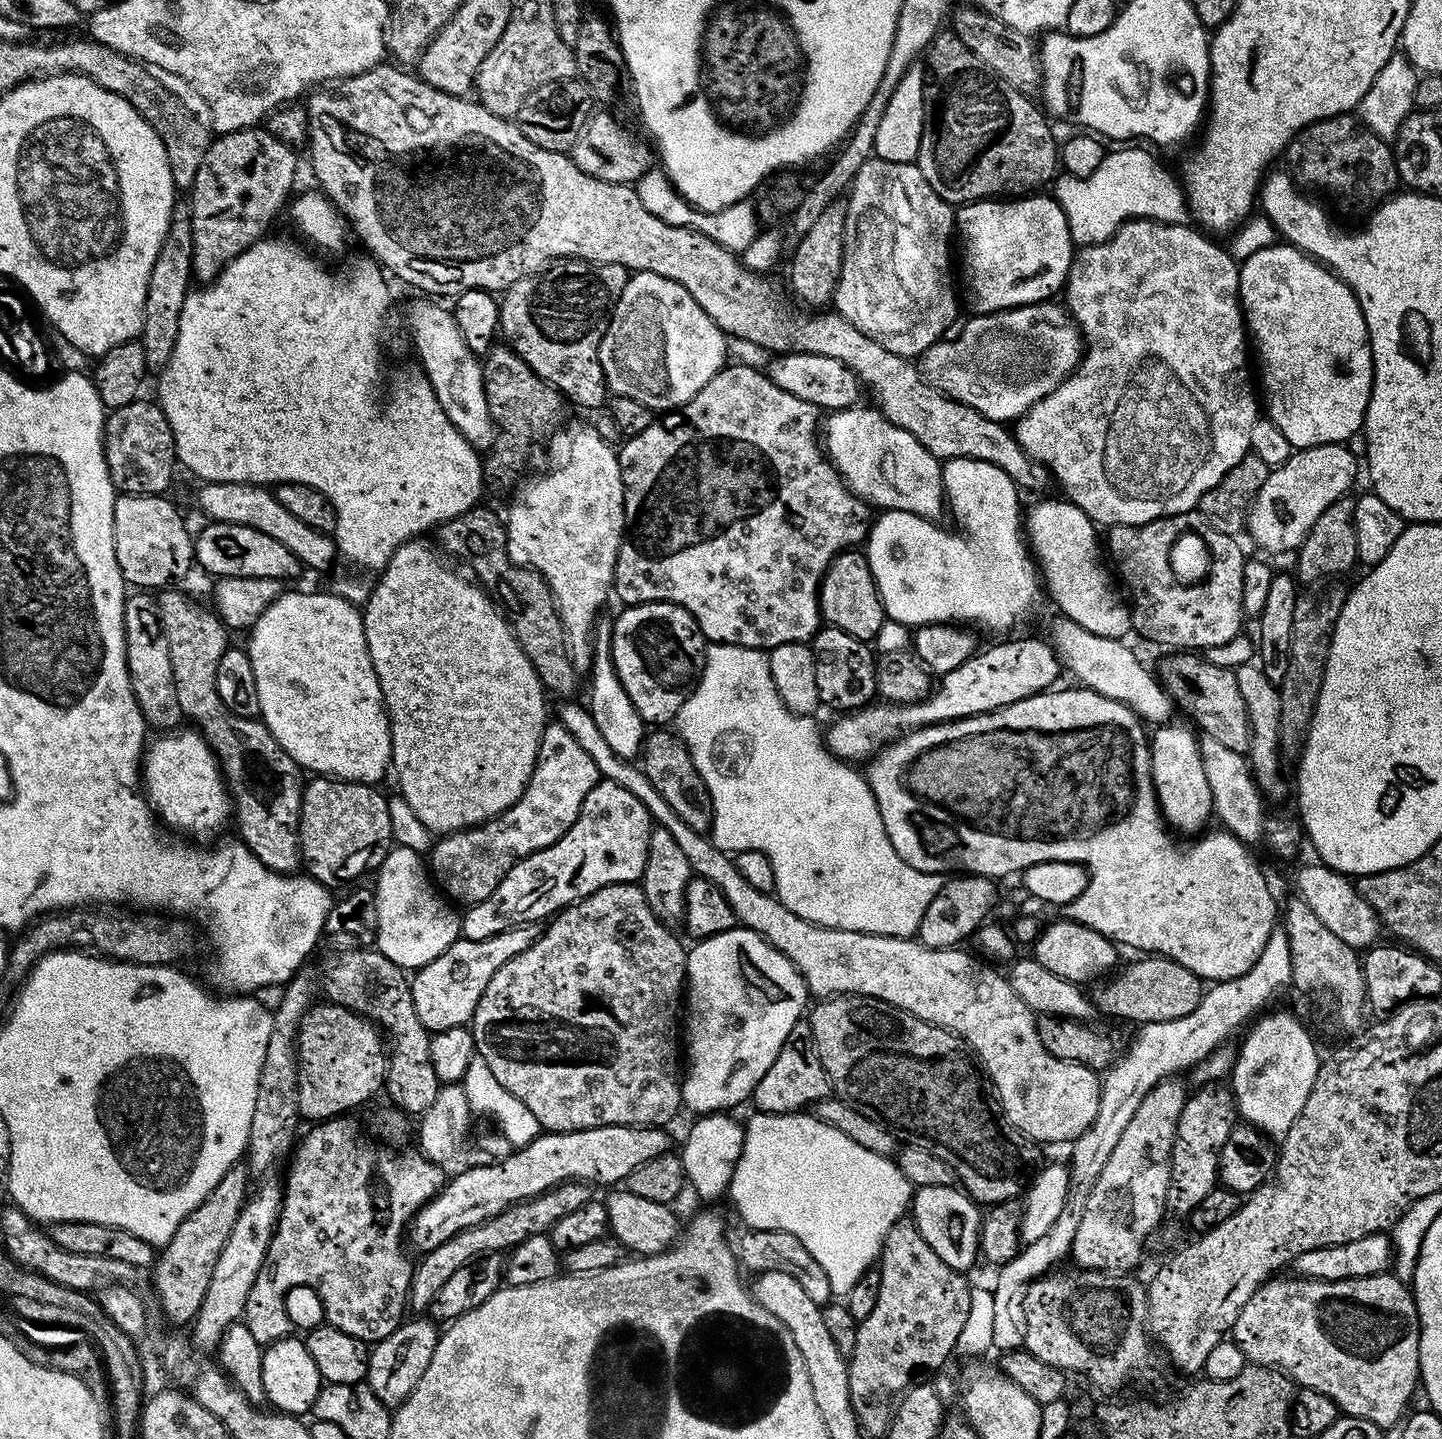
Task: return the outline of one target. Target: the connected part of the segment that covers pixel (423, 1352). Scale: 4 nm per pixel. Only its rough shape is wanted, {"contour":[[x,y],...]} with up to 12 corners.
{"contour":[[401,1324],[375,1341],[366,1382],[399,1406],[434,1358],[437,1325]]}

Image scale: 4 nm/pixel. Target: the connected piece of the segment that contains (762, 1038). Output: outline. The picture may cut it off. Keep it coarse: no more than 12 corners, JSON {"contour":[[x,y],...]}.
{"contour":[[737,926],[686,952],[693,1114],[747,1101],[805,1015],[796,967]]}

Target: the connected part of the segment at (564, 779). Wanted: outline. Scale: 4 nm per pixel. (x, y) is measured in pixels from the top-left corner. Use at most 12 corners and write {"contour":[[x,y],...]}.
{"contour":[[548,722],[522,798],[441,835],[430,872],[457,905],[512,867],[578,818],[598,766]]}

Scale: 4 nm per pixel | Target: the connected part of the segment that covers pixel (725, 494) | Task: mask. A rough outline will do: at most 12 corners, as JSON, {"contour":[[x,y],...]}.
{"contour":[[748,364],[619,445],[624,606],[822,627],[874,512]]}

